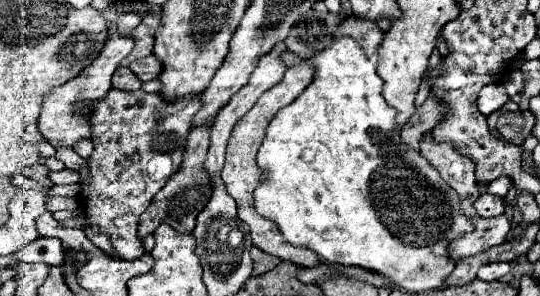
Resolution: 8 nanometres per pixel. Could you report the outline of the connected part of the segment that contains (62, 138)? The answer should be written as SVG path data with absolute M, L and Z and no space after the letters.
M111 33L103 45L103 51L99 53L99 57L85 67L77 77L73 77L67 85L59 85L55 87L55 91L51 91L47 95L47 99L43 101L43 111L39 117L39 131L45 139L51 141L51 145L67 145L71 147L75 141L83 139L83 137L91 137L91 129L87 125L87 119L77 115L75 111L79 109L79 105L83 101L91 103L91 101L99 101L107 95L107 91L111 89L111 75L117 69L117 65L133 51L135 47L135 39L133 37L123 37L117 33Z

